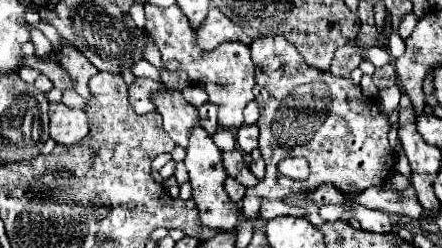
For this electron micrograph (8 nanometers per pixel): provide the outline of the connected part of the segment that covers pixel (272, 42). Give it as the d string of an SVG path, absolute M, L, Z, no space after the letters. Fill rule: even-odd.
M261 36L251 42L253 50L253 62L255 62L255 102L261 108L261 116L257 120L259 126L259 150L265 160L265 178L255 186L249 188L243 198L243 218L253 220L259 212L259 196L281 200L295 192L307 192L315 190L323 182L333 182L337 188L345 192L359 194L367 190L369 186L379 186L385 182L387 174L393 170L395 154L389 146L387 132L389 132L389 116L379 110L377 100L363 98L361 88L351 82L349 76L339 78L333 76L329 70L319 70L303 62L303 56L289 44L283 36ZM287 156L303 156L311 164L311 174L305 182L291 182L287 178L287 186L279 184L285 182L285 178L277 170L277 162Z

